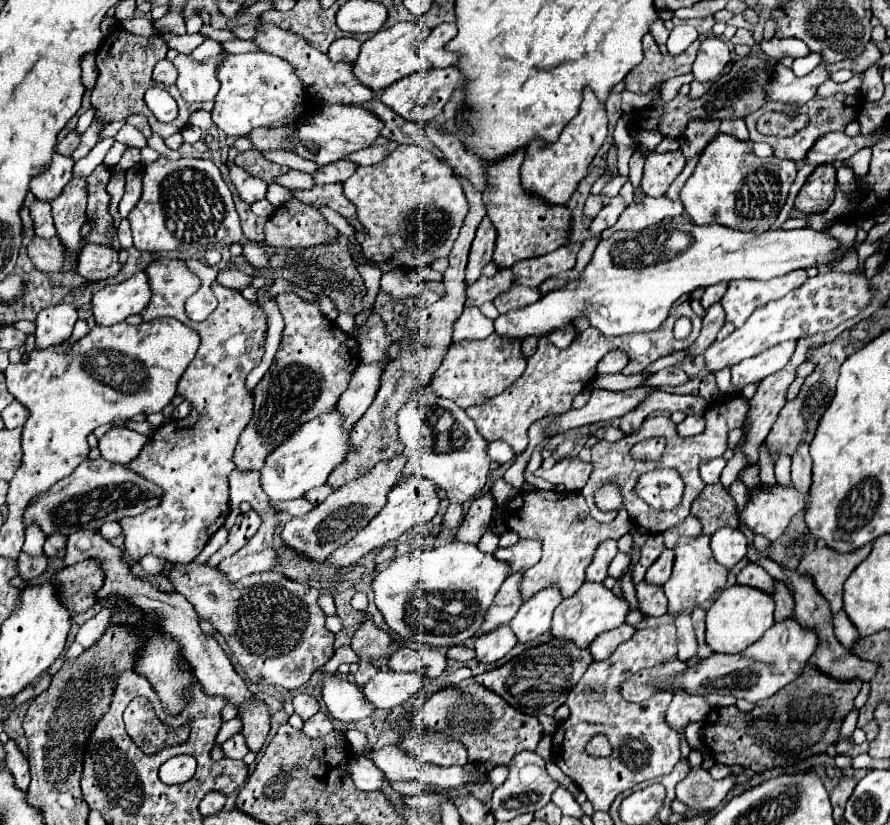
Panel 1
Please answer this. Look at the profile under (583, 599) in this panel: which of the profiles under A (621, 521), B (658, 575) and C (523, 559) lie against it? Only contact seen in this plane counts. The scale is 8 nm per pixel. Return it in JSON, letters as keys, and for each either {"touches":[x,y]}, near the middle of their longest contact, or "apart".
{"A":{"touches":[574,592]},"B":"apart","C":"apart"}

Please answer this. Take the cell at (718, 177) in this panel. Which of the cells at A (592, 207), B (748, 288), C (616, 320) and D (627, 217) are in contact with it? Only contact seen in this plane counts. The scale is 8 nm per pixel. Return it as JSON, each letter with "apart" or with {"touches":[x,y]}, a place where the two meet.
{"A":"apart","B":"apart","C":{"touches":[729,227]},"D":{"touches":[683,206]}}

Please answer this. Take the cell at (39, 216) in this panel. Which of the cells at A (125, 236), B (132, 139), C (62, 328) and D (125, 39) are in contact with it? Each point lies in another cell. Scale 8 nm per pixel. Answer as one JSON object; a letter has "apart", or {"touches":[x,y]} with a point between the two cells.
{"A":"apart","B":"apart","C":"apart","D":"apart"}

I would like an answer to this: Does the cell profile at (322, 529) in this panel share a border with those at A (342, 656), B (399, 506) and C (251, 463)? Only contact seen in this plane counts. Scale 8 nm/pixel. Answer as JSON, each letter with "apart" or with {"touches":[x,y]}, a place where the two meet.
{"A":"apart","B":{"touches":[366,524]},"C":"apart"}

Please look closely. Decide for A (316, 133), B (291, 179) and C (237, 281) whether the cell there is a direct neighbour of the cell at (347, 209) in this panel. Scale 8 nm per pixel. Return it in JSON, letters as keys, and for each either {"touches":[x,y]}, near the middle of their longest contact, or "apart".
{"A":"apart","B":{"touches":[304,189]},"C":"apart"}

